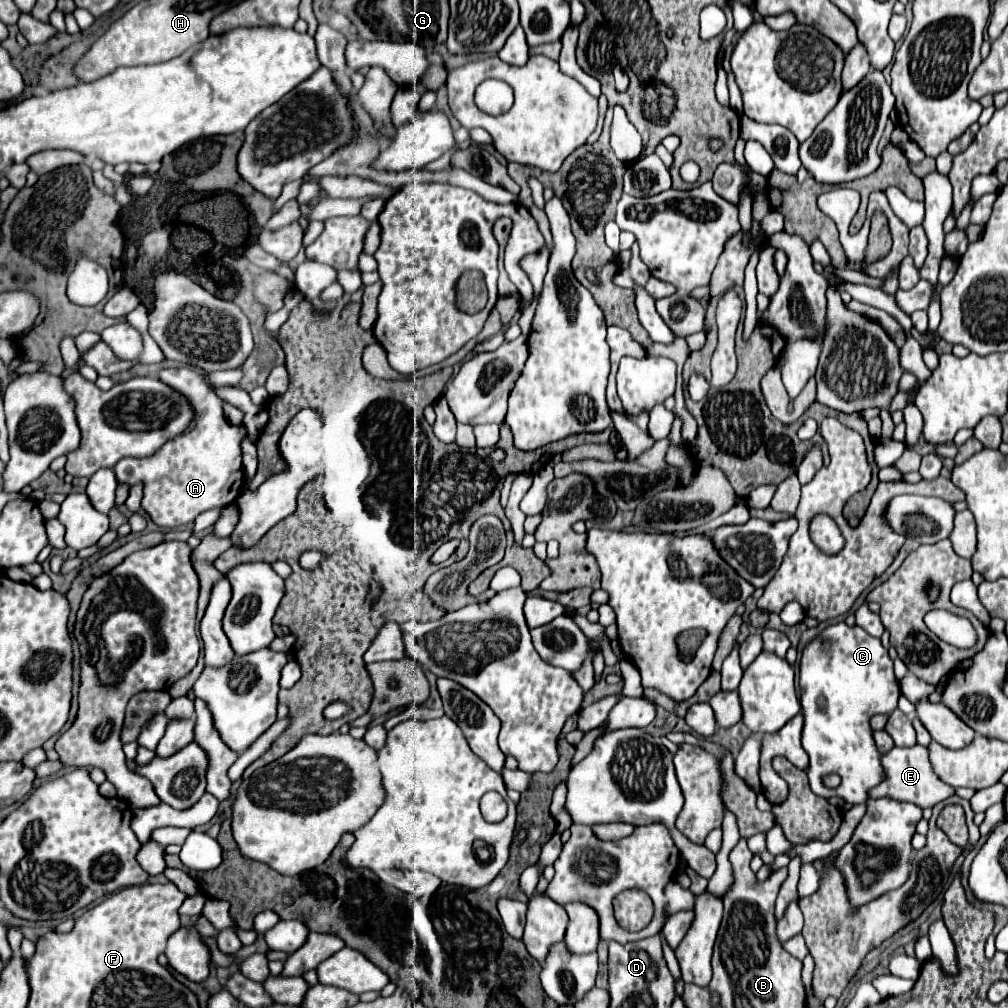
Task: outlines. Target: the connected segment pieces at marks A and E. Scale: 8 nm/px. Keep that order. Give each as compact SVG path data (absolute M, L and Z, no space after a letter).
M180 366L180 368L164 368L160 370L160 380L168 386L172 386L174 390L178 390L180 394L188 396L188 400L194 404L196 416L190 422L190 426L182 432L182 436L176 436L174 440L168 440L160 452L156 452L150 458L124 458L114 466L114 474L118 478L118 482L126 482L126 484L136 484L136 482L144 482L144 498L142 498L142 508L148 512L148 516L152 518L154 524L158 524L160 528L178 528L182 524L188 524L194 520L196 514L210 510L210 508L224 508L230 506L244 490L244 470L242 470L242 448L240 442L244 438L244 426L232 426L230 422L224 420L222 416L222 400L212 392L212 386L206 384L202 380L202 376L188 368L188 366Z
M910 746L910 748L892 748L888 754L882 754L882 770L886 772L884 782L870 790L870 798L890 796L902 802L914 802L920 808L932 808L936 802L946 800L954 794L954 788L944 784L932 770L928 762L928 748L926 746Z

